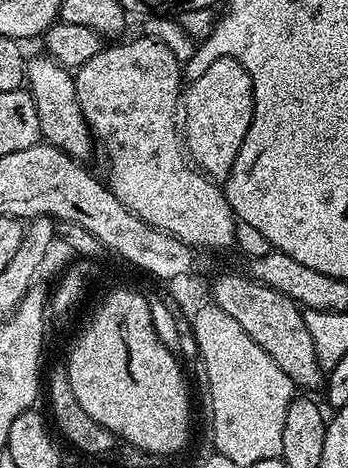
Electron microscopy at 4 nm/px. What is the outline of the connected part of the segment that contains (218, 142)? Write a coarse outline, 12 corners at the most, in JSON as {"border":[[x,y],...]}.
{"border":[[218,57],[187,85],[191,161],[225,181],[254,115],[247,69]]}

